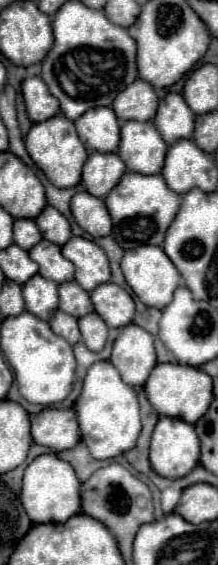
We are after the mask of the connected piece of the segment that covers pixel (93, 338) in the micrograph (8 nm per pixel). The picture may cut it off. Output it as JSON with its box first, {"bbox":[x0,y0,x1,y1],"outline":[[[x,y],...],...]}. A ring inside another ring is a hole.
{"bbox":[78,312,108,352],"outline":[[[92,312],[84,318],[80,318],[78,326],[80,326],[80,332],[82,332],[84,344],[92,352],[100,352],[106,344],[106,338],[108,338],[108,326],[104,324],[104,320],[96,312]]]}

